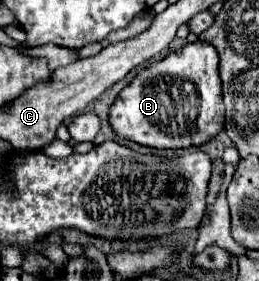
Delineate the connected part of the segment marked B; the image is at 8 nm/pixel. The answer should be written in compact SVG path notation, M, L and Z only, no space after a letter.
M205 41L187 43L181 51L169 53L165 59L145 67L119 95L109 111L109 125L117 137L151 149L187 149L211 141L225 125L225 107L221 97L219 57L213 45Z

